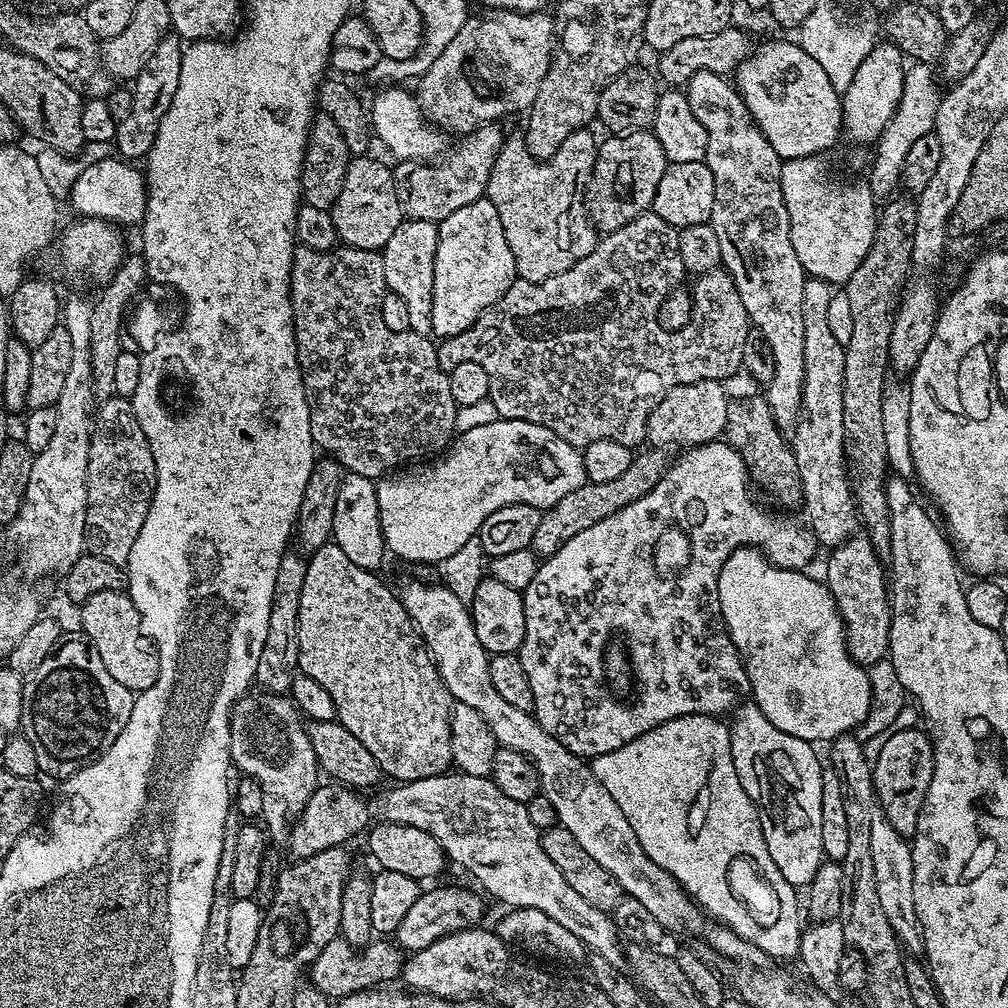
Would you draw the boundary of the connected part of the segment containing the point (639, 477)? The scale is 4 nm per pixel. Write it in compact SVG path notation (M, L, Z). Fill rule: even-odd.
M655 446L647 450L649 452L640 450L633 455L630 470L626 470L626 474L621 474L610 482L585 482L578 486L578 490L570 490L570 494L566 494L562 502L547 509L538 522L538 530L534 530L530 545L533 553L540 558L558 554L558 550L562 550L562 546L566 546L570 538L583 536L586 530L590 530L590 526L594 526L594 522L602 522L602 518L610 518L610 514L622 510L622 506L630 506L630 502L638 502L638 498L650 494L650 490L654 490L654 486L658 486L660 479L668 472L670 456L665 449Z

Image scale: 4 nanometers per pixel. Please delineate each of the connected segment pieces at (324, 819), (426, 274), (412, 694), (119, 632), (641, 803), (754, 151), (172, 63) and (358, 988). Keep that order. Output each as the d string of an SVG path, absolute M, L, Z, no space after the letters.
M324 783L316 787L310 802L306 804L306 810L302 810L302 814L292 825L292 833L286 848L287 851L293 852L296 860L305 860L314 854L322 854L322 850L347 845L349 843L347 840L354 839L360 831L363 833L369 827L370 804L360 797L363 795L357 789L346 784Z
M430 220L400 221L398 230L390 237L390 242L382 249L384 273L388 283L387 291L398 294L404 299L410 317L408 331L423 336L432 336L432 319L434 318L434 254L438 250L439 227Z
M329 542L322 545L317 552L311 553L307 557L308 565L306 566L306 586L302 586L302 602L298 606L298 662L300 663L299 671L303 675L314 678L322 686L322 690L327 690L330 698L334 698L336 707L336 720L378 762L381 773L385 777L393 776L393 781L403 782L406 780L417 780L418 778L430 778L431 776L443 776L445 772L453 767L452 751L450 750L450 718L452 717L452 705L454 703L450 690L442 682L442 678L436 669L436 663L432 661L432 656L428 653L428 647L424 644L424 639L420 636L420 631L408 617L408 611L404 608L399 595L395 591L391 592L382 581L379 580L375 571L368 571L362 566L356 566L346 558L345 551L340 550L335 542Z
M102 590L79 605L78 612L80 624L84 627L83 635L92 643L94 650L98 650L98 658L102 658L106 670L110 670L111 676L122 682L122 686L139 694L158 682L160 654L152 637L144 631L142 618L127 592Z
M702 714L674 718L670 722L662 722L662 726L654 726L654 730L626 742L626 746L618 746L618 750L610 750L610 754L595 757L591 761L592 773L598 778L598 782L602 782L602 786L606 786L610 798L614 798L614 802L618 802L622 814L626 814L626 822L630 822L630 826L634 826L634 834L638 834L638 842L642 842L642 850L646 850L649 858L658 862L658 866L662 866L662 870L669 872L713 921L725 924L727 928L734 930L734 934L738 934L743 940L753 944L761 953L766 952L778 960L795 961L800 954L802 904L801 901L800 904L796 901L797 889L793 888L790 882L786 882L786 878L782 878L778 866L774 866L774 858L770 858L770 850L766 850L762 812L757 801L748 797L738 778L738 770L734 766L732 747L730 746L731 737L729 725L723 719Z
M698 70L687 82L686 95L690 110L694 110L694 118L698 118L706 130L703 161L710 166L710 174L714 174L714 210L710 223L722 246L720 262L724 271L734 278L738 298L742 298L742 306L746 306L751 327L762 337L772 361L772 377L766 386L766 399L774 422L781 432L791 434L796 431L804 385L806 322L802 318L802 290L806 273L790 242L790 218L787 216L786 202L783 201L782 183L779 182L782 161L774 146L766 142L766 134L762 134L754 122L746 102L731 79L718 73Z
M169 34L154 46L154 54L146 58L146 66L131 81L132 101L130 114L122 118L116 125L114 148L125 161L140 162L154 146L154 138L158 134L158 126L162 118L166 118L166 110L170 110L170 102L174 102L174 94L178 90L178 78L182 74L182 58L184 48L179 36Z
M341 936L331 939L309 968L309 981L329 999L341 1000L351 993L369 991L385 985L384 982L398 980L403 975L406 954L393 941L384 940L387 939L378 938L362 949L354 949Z

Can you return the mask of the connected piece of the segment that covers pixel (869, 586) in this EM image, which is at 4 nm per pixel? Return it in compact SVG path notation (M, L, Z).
M864 534L849 536L829 552L832 553L828 556L828 565L822 576L844 623L844 641L848 647L848 656L862 667L871 669L872 664L887 657L890 642L892 602L885 565L884 568L880 565L883 564L881 557L876 555L874 546Z

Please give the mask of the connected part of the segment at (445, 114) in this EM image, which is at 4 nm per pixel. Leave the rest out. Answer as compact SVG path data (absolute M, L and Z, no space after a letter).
M486 8L469 15L468 21L462 26L462 30L458 30L458 34L454 34L454 42L450 42L450 46L446 46L446 50L442 50L442 54L438 54L438 58L434 58L434 66L430 66L430 70L426 70L424 76L419 77L417 88L414 88L414 95L419 104L421 114L428 123L433 124L436 128L443 130L445 133L460 132L456 134L467 134L473 132L476 128L481 128L484 124L503 121L503 116L508 116L511 112L523 113L531 108L534 98L538 98L538 90L542 86L542 78L546 78L546 74L552 65L552 57L554 55L554 41L558 36L558 28L552 20L547 16L547 11L538 12L515 12L514 10L506 10L505 8Z

